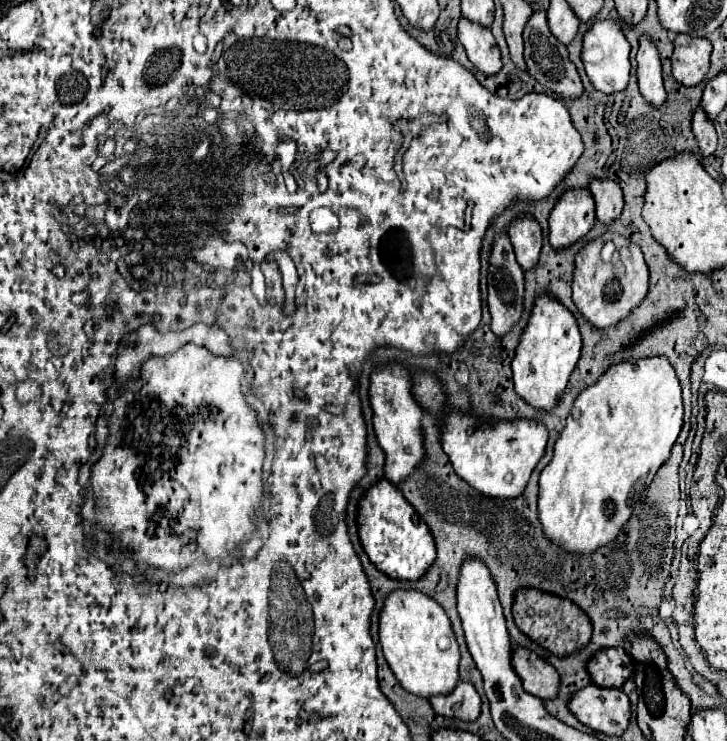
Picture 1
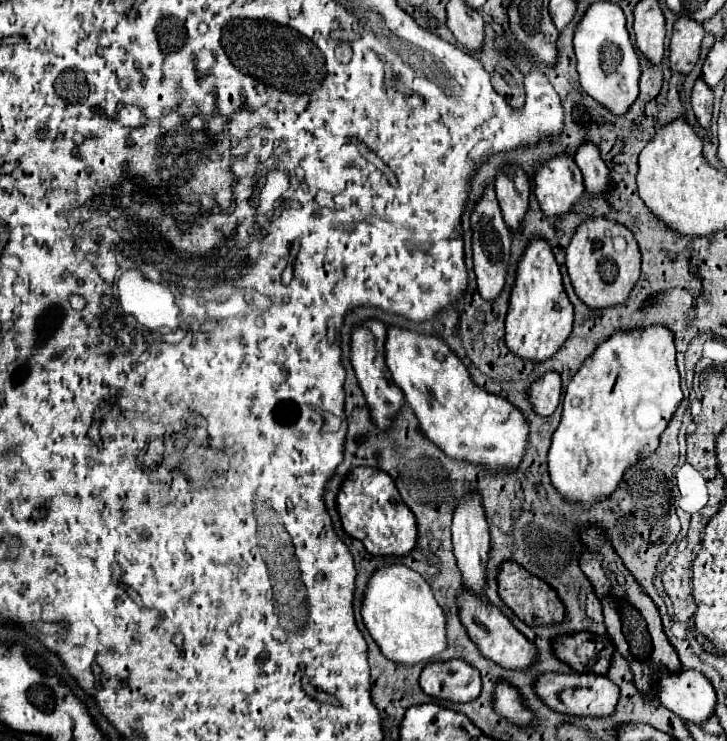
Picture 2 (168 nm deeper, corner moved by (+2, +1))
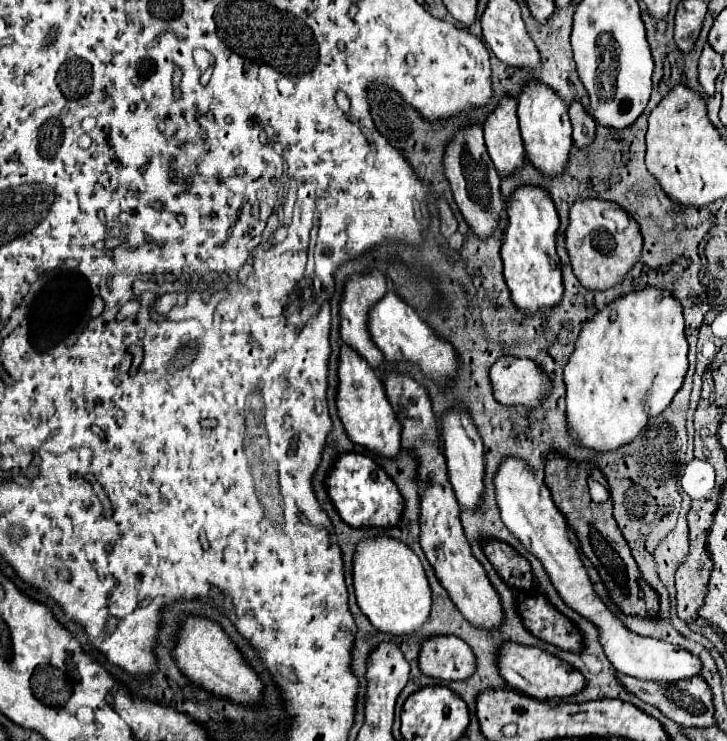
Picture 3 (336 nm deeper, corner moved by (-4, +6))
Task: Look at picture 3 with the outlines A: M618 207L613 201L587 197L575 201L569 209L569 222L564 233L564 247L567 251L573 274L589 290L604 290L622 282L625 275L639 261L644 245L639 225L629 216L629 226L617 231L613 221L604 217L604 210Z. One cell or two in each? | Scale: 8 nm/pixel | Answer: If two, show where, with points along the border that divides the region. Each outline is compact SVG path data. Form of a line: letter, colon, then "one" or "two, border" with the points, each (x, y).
A: one

